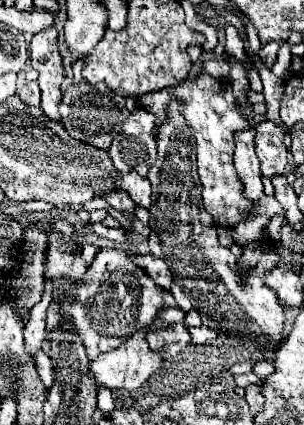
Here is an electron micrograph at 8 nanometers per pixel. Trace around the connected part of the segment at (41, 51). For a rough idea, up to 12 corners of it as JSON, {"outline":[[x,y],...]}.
{"outline":[[57,28],[31,40],[31,66],[39,72],[41,110],[61,122],[63,58]]}

